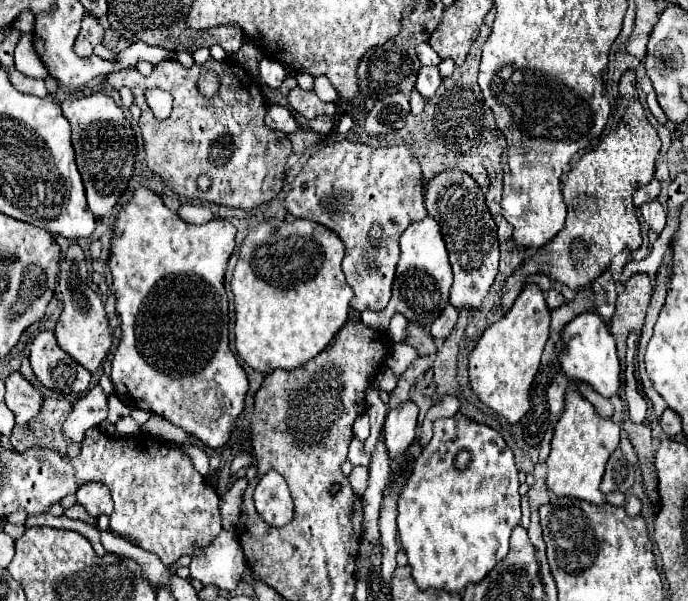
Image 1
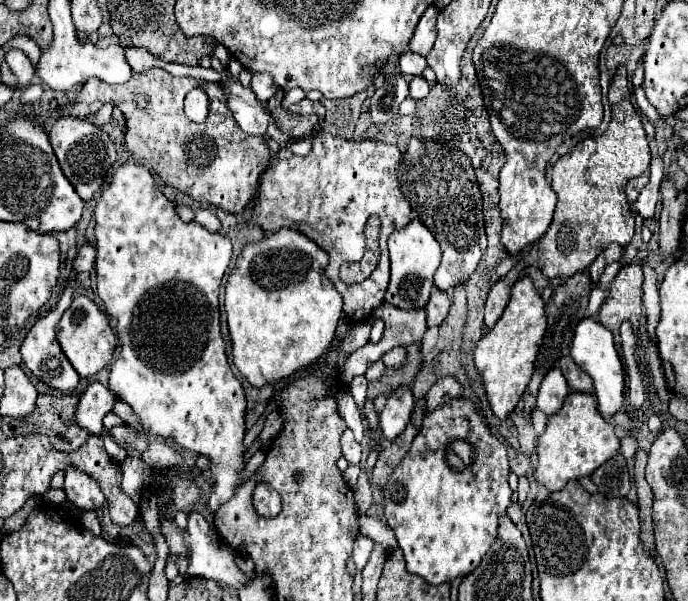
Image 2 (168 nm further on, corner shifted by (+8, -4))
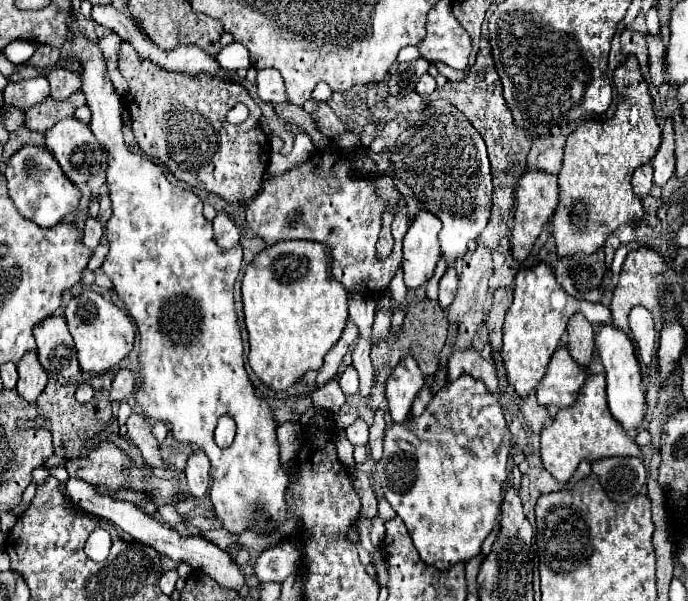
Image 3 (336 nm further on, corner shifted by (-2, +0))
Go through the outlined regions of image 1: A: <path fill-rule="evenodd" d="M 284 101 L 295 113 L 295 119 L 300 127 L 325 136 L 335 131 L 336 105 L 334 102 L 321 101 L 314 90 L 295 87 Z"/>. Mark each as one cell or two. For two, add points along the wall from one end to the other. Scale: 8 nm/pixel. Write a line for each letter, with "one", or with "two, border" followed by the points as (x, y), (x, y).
A: two, border (295, 114), (298, 113), (306, 118), (327, 114), (333, 118)

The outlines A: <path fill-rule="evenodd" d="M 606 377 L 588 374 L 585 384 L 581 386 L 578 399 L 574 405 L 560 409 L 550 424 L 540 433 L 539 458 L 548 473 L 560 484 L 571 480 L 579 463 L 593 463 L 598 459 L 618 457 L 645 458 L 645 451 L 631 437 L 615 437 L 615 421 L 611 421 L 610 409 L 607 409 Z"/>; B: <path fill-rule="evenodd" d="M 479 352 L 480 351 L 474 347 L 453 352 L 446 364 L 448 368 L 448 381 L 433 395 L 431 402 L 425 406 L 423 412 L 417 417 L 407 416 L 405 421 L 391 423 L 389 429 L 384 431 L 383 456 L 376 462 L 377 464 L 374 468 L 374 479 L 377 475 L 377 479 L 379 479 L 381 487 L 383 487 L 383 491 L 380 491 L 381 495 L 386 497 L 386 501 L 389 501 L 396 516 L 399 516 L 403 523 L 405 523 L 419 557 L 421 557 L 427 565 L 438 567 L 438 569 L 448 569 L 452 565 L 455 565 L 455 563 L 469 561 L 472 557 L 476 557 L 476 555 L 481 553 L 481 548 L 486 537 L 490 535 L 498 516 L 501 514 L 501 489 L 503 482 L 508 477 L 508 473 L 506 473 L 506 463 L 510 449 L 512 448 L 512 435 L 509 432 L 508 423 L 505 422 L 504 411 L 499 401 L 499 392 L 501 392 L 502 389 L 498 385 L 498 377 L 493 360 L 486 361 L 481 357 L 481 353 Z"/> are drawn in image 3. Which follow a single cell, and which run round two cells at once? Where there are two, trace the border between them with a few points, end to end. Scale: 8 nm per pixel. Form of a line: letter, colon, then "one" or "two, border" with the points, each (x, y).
A: one
B: two, border (448, 380), (456, 378), (464, 372), (470, 373), (475, 378), (479, 378), (498, 397)

